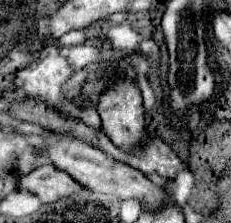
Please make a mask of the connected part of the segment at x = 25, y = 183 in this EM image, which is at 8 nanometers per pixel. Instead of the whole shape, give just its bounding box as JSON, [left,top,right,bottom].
[17,163,81,203]

